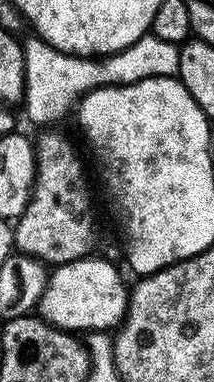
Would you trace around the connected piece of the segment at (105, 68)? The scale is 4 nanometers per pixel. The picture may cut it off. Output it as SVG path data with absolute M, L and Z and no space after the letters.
M151 35L139 37L133 45L121 53L109 53L98 57L76 57L63 53L45 41L24 41L24 113L36 125L56 121L68 108L79 102L91 89L104 85L133 85L135 81L151 77L176 77L180 71L180 51L166 39Z

